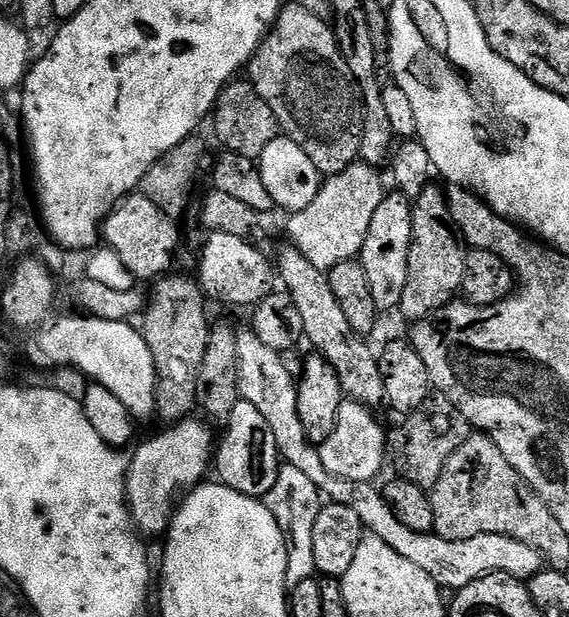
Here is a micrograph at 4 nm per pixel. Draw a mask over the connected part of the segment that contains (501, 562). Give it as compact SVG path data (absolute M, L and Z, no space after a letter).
M251 329L240 330L238 336L240 400L255 406L261 417L269 421L269 429L273 429L273 441L277 441L282 462L305 473L330 502L355 510L357 517L361 517L364 532L381 537L389 549L413 561L417 569L425 569L425 573L429 573L429 577L433 577L433 581L443 589L458 589L486 575L512 575L520 581L530 581L535 574L544 570L544 556L535 547L508 535L482 535L469 537L469 541L445 541L445 537L434 533L417 533L409 529L409 525L401 525L401 521L397 521L391 502L380 488L379 491L375 488L374 482L349 481L329 473L321 461L319 447L305 437L305 425L301 425L301 413L297 413L297 379L291 376L283 360L286 358L280 352L269 349Z

